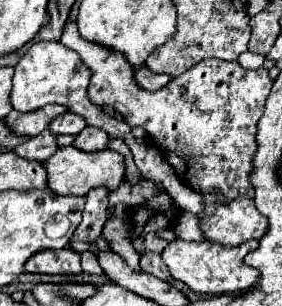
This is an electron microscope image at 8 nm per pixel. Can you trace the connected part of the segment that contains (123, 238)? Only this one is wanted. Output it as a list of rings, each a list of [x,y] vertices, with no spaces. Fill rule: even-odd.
[[[109,217],[103,225],[103,239],[107,241],[107,245],[111,247],[111,251],[119,253],[127,265],[135,271],[139,271],[139,253],[131,247],[131,239],[129,239],[129,229],[127,229],[127,221],[117,219],[117,217]]]

